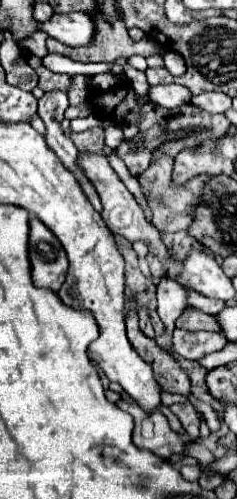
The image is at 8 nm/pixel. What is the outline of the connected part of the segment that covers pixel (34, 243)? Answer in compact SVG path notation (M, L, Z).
M36 217L30 219L28 257L32 267L32 283L44 289L60 289L68 271L68 259L64 247Z

